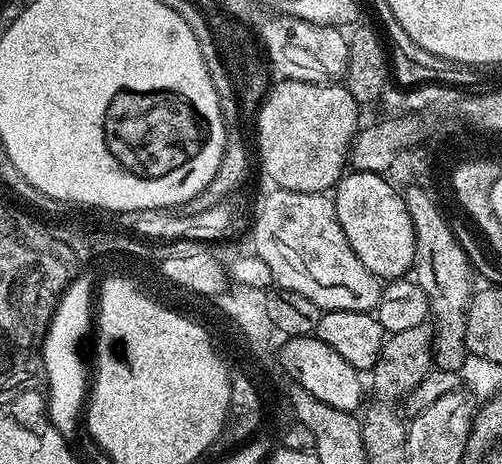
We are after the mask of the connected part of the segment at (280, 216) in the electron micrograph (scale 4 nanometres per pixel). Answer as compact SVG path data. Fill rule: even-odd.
M297 191L272 192L260 203L255 217L250 223L250 236L254 253L266 265L270 265L272 281L276 287L290 289L294 293L302 293L302 297L310 297L321 312L325 311L367 311L375 312L380 300L382 280L370 273L362 261L358 261L358 253L350 249L350 241L346 241L346 233L342 233L342 225L338 225L336 200L328 193L298 193Z

